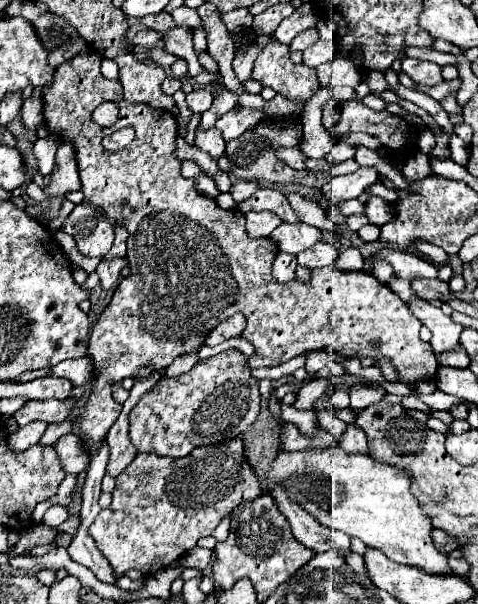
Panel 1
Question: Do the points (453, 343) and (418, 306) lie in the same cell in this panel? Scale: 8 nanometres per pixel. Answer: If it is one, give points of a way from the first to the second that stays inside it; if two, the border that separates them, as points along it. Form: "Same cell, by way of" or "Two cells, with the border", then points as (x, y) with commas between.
Same cell, by way of (440, 321)

